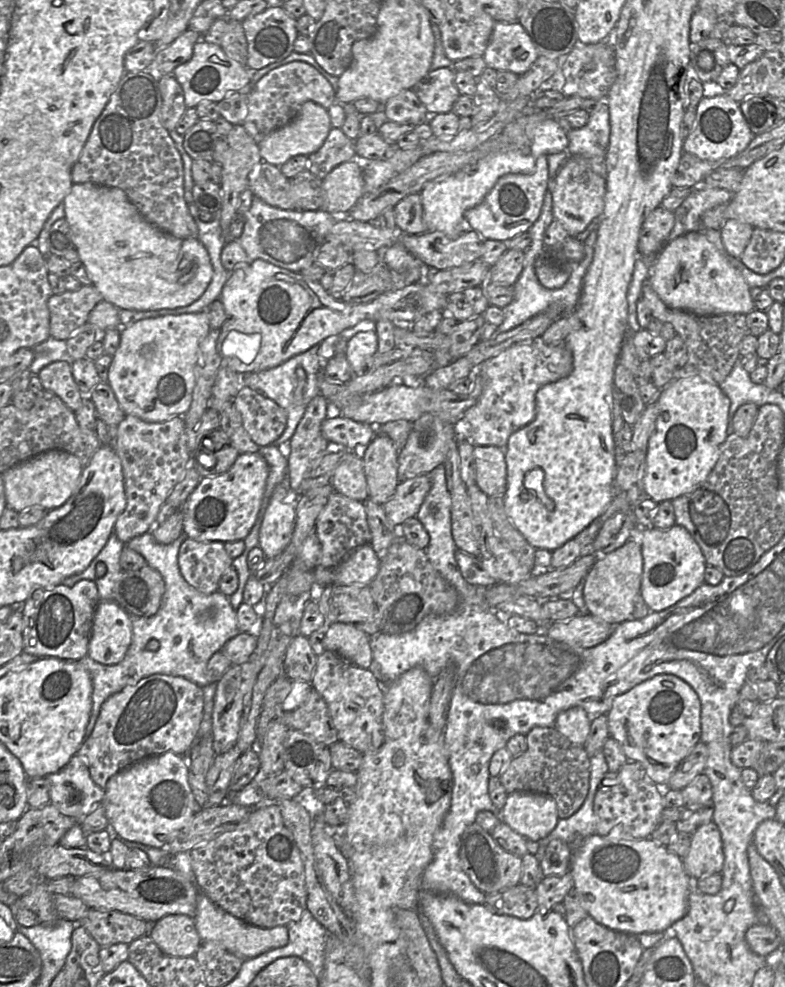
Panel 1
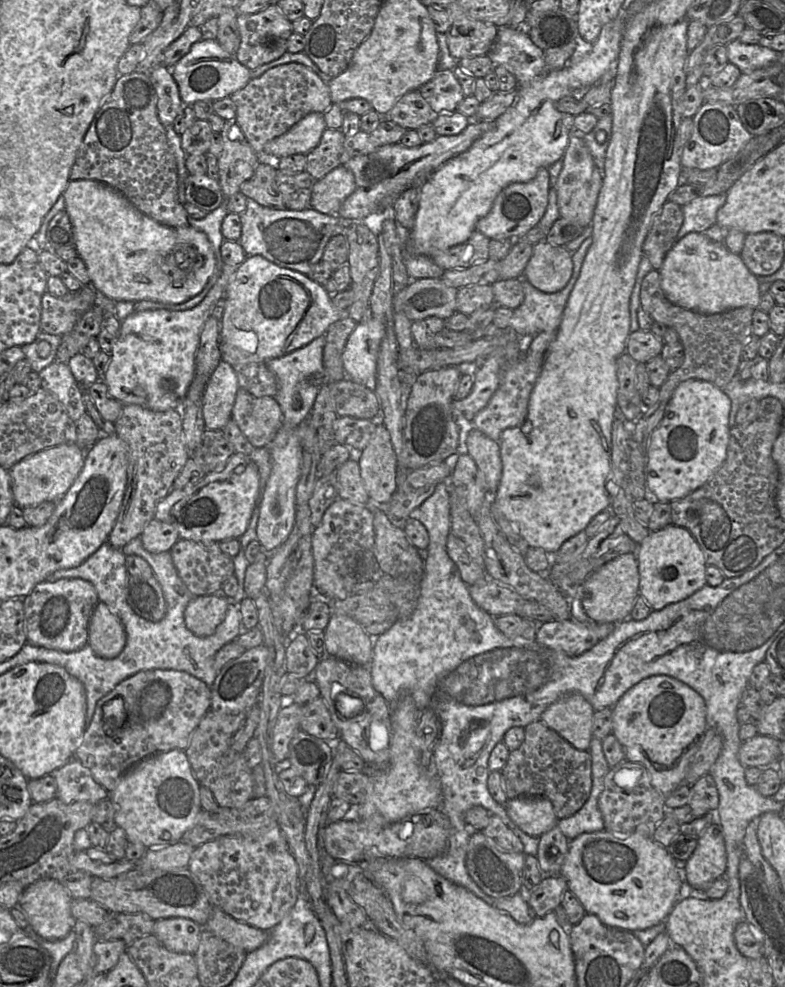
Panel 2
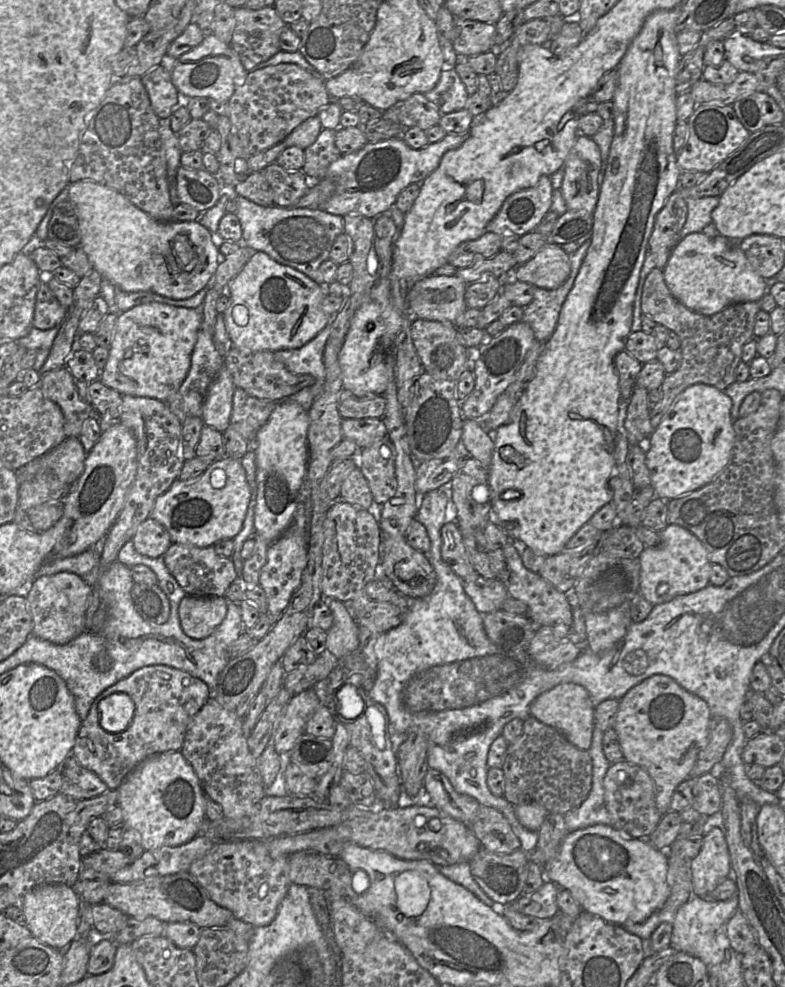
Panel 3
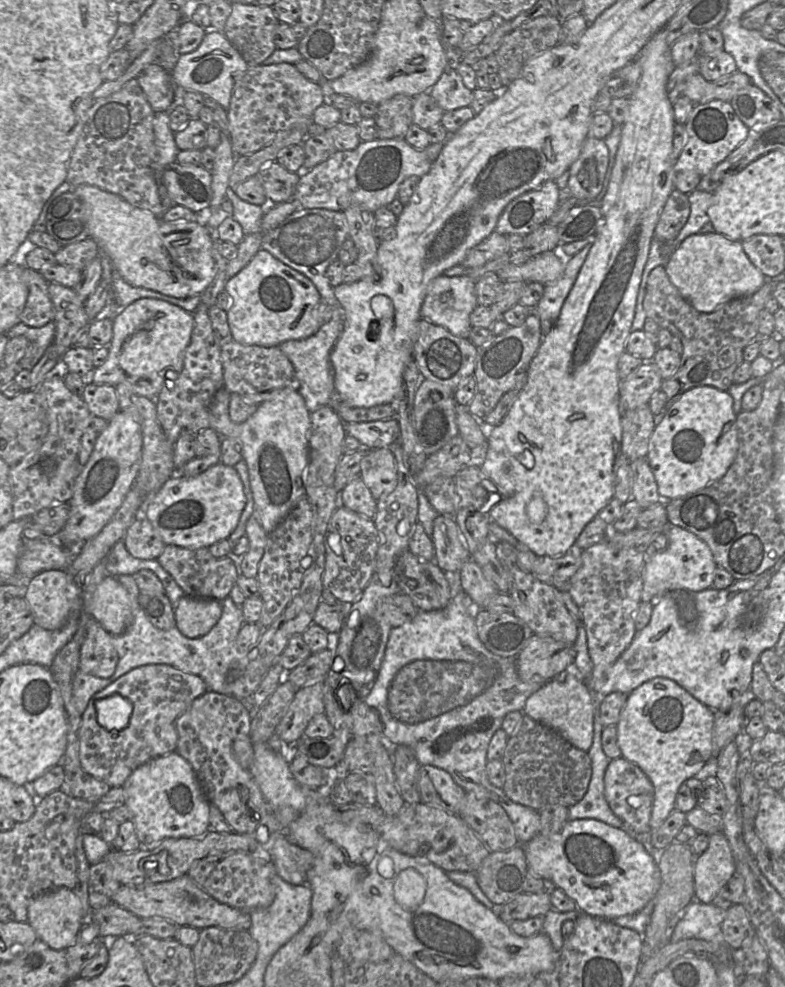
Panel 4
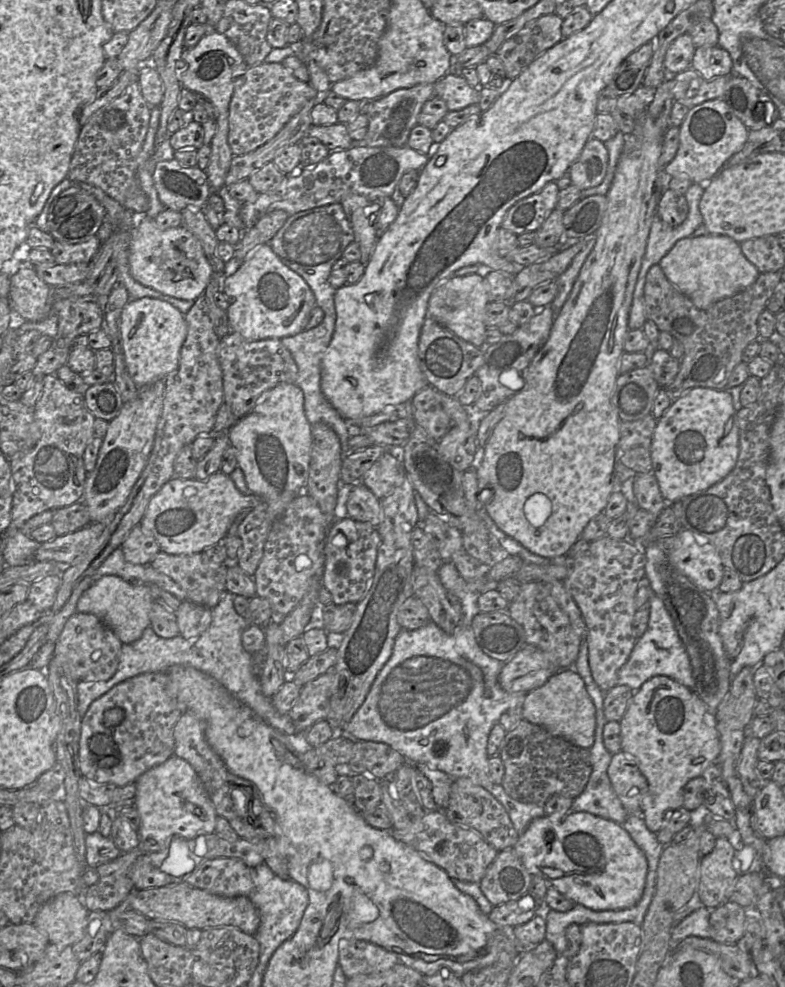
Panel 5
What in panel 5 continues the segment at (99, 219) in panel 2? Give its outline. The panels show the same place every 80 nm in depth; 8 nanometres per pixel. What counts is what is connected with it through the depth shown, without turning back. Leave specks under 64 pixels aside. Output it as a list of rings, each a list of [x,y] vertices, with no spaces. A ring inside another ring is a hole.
[[[149,216],[132,229],[129,267],[135,281],[182,300],[195,301],[204,295],[212,274],[202,245],[194,235],[182,226],[160,229],[155,218]]]

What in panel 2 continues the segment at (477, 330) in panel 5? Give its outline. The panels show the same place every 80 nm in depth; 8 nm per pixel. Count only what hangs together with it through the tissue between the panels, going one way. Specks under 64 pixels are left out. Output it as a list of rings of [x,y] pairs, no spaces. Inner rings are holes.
[[[440,278],[411,280],[402,291],[393,295],[393,309],[405,314],[412,322],[431,316],[445,320],[457,312],[457,292],[457,288],[446,285]]]

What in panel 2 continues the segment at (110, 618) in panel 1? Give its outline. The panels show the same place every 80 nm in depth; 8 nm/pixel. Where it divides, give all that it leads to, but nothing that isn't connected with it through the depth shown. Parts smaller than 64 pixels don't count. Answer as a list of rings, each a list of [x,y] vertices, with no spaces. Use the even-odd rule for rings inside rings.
[[[102,602],[96,605],[90,619],[88,645],[103,659],[118,657],[126,645],[126,633],[120,619]]]

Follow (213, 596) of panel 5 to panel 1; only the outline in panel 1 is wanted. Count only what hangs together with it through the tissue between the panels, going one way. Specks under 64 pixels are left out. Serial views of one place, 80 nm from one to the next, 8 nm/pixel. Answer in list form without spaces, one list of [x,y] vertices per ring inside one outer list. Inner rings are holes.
[[[188,538],[180,547],[180,572],[201,593],[211,594],[218,591],[222,575],[233,566],[233,558],[226,552],[224,543],[200,542]]]

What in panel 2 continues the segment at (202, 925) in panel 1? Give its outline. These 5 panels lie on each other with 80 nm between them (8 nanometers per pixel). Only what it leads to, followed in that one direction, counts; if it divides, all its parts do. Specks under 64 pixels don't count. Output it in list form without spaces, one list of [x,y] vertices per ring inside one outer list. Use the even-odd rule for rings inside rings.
[[[214,907],[203,929],[213,932],[246,953],[258,949],[268,939],[268,931],[235,920],[219,908]]]

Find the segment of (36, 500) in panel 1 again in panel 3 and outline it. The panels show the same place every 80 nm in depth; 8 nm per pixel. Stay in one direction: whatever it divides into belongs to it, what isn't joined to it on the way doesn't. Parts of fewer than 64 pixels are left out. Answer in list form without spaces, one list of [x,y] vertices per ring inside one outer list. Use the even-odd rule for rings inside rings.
[[[66,438],[44,455],[15,470],[18,486],[19,482],[32,480],[39,469],[46,470],[62,483],[73,486],[83,473],[86,454],[79,438]]]

